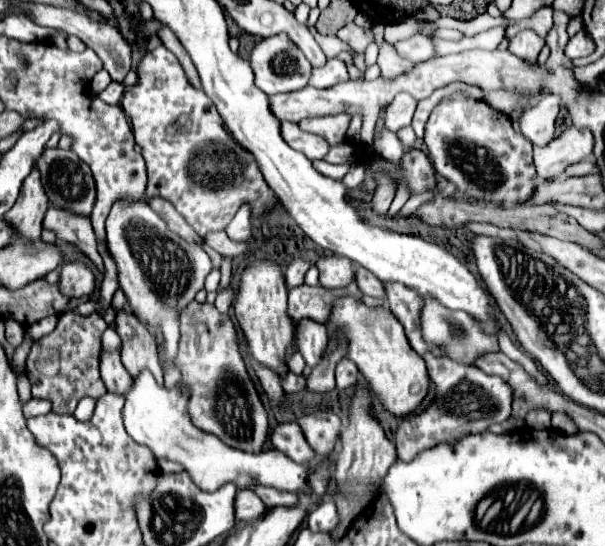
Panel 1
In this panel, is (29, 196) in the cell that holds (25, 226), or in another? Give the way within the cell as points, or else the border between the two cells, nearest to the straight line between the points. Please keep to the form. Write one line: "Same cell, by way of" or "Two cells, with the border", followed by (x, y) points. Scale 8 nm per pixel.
Same cell, by way of (29, 211)

